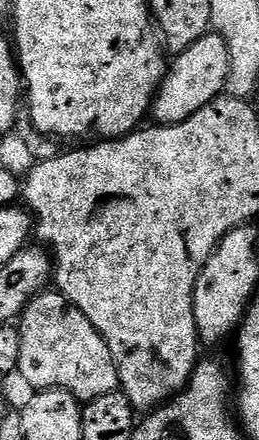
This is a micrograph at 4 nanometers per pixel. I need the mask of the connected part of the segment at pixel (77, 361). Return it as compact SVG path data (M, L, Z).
M47 289L40 295L35 295L34 300L26 307L20 316L20 361L18 362L17 374L22 375L22 379L28 386L34 387L35 392L39 391L67 391L72 393L72 397L79 403L85 405L96 401L96 397L104 397L104 393L112 393L119 390L118 366L104 341L104 337L57 290Z

